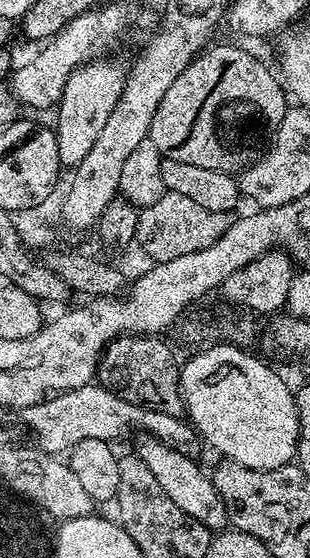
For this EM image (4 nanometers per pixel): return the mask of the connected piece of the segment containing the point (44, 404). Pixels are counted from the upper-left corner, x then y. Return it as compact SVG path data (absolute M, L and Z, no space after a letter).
M96 382L39 400L36 404L23 409L22 416L32 427L38 447L44 452L53 454L67 453L75 444L86 438L117 442L116 440L130 435L132 431L136 431L136 434L153 436L161 444L193 458L199 457L200 448L202 449L198 433L187 419L170 414L158 414L154 410L134 406L118 398L109 388L101 388Z

